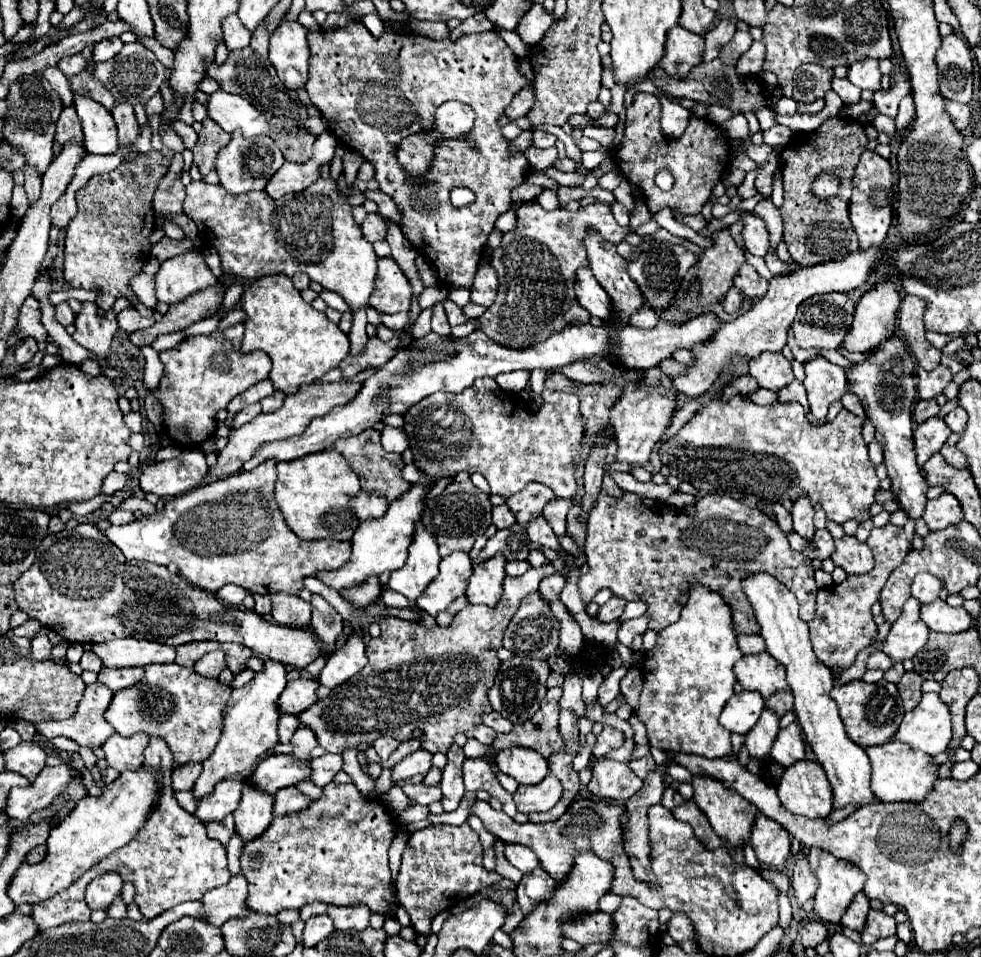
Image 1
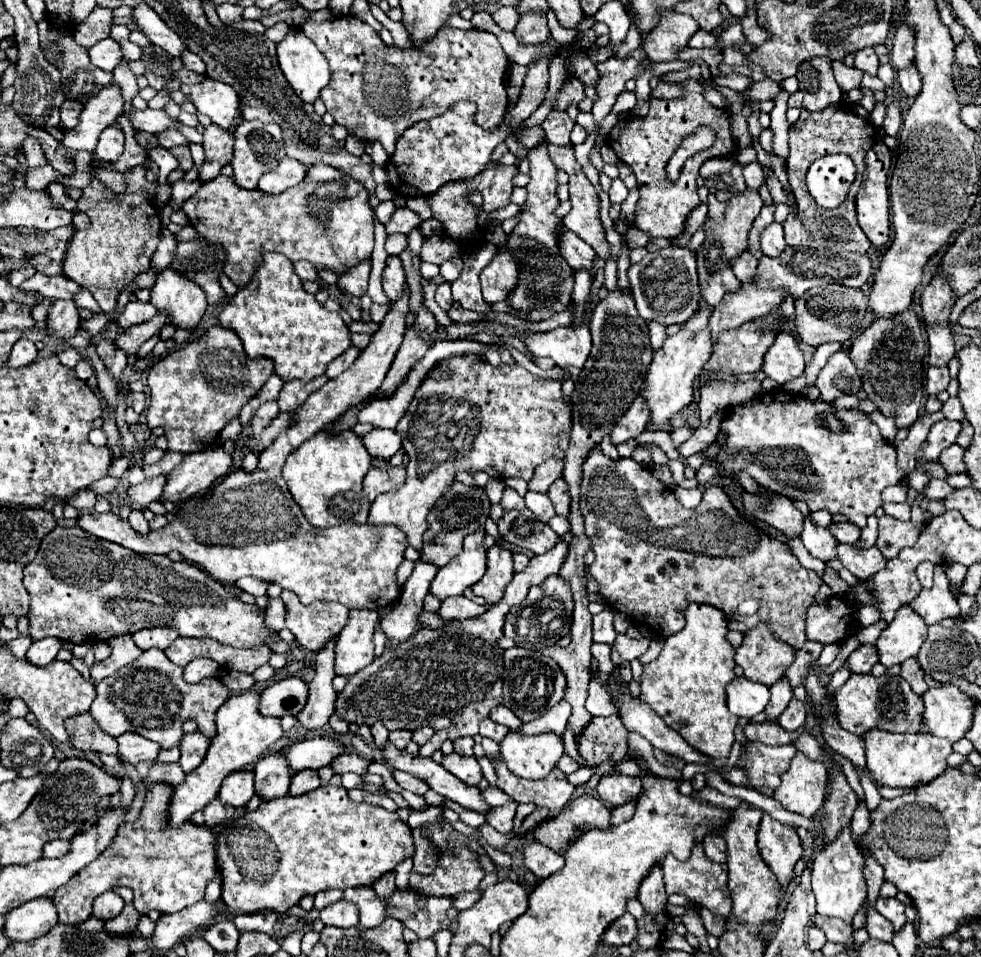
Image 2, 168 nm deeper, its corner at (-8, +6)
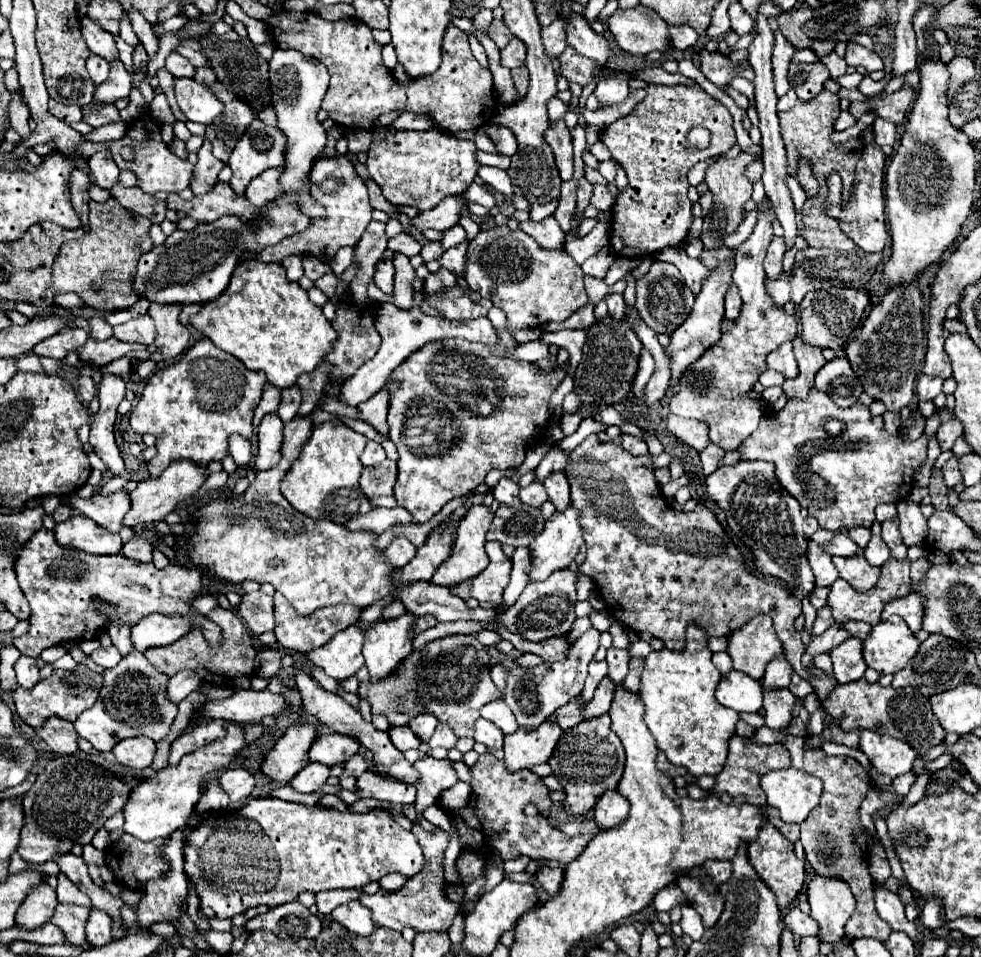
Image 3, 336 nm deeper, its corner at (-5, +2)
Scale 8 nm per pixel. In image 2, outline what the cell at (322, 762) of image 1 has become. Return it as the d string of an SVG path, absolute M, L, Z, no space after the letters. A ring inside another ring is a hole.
M356 752L350 754L340 754L336 762L332 762L332 768L336 770L336 774L344 774L344 772L354 772L354 774L366 774L368 772L368 760L364 760L362 756L358 756Z

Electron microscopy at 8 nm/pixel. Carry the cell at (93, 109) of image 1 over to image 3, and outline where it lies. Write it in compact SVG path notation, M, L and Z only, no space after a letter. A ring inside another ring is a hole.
M99 150L89 158L89 168L91 174L95 176L95 184L99 188L111 188L117 182L119 176L119 168L117 164L113 164L113 158L109 156L109 150Z

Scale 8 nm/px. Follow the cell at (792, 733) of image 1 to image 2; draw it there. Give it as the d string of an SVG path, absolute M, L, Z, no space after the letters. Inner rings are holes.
M792 698L790 704L788 704L788 708L780 714L778 724L780 724L784 730L794 732L794 730L798 730L800 726L804 726L806 710L808 710L806 702L802 702L802 700L798 700L798 698Z

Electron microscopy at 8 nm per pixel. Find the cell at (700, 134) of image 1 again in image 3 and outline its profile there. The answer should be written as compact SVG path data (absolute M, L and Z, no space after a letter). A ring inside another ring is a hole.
M649 84L647 98L637 108L633 108L629 116L619 118L617 122L609 124L601 132L601 140L609 148L613 160L617 160L623 166L629 178L627 190L619 192L615 206L613 206L613 222L611 222L613 250L617 256L651 256L665 246L679 246L687 238L687 230L693 220L691 200L687 196L687 190L689 190L687 172L697 162L727 152L735 144L735 130L733 130L733 118L729 110L719 100L709 96L701 86L697 84L693 86ZM693 126L705 126L711 130L711 146L707 150L689 152L685 148L685 136Z

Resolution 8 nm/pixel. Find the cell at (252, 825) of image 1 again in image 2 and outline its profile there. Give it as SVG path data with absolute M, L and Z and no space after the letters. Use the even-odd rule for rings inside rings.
M286 748L258 760L254 774L256 774L256 794L260 794L264 800L286 796L292 780L292 770L288 768L286 762Z

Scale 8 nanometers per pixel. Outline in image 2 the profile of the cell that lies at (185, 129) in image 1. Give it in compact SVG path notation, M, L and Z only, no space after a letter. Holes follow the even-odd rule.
M132 108L130 112L122 112L122 114L128 116L134 130L144 130L144 132L150 132L150 134L156 134L160 130L176 126L176 122L170 120L164 110L150 110L150 108L136 110L136 108Z

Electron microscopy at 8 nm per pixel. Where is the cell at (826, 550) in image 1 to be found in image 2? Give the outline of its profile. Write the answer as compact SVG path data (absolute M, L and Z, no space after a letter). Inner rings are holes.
M844 520L840 524L832 524L830 532L838 538L838 542L846 542L846 544L856 544L860 538L860 528L848 520Z

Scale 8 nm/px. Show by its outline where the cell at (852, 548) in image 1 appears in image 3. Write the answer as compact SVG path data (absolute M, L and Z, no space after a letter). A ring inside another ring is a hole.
M833 556L833 564L839 570L839 578L847 580L857 592L865 592L869 588L873 588L879 580L879 568L871 566L865 556L851 556L851 558L843 558L843 556Z

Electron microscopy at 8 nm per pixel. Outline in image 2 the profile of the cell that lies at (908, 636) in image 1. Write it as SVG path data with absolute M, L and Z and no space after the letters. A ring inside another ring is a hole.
M902 606L888 628L876 640L880 664L890 668L916 656L926 640L926 630L928 626L924 624L924 620L920 620L920 616L912 612L912 608Z

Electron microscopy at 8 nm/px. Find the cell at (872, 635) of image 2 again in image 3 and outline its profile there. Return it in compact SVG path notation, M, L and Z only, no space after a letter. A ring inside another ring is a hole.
M851 620L851 622L845 624L845 630L847 630L851 636L857 636L859 640L865 640L865 638L869 636L869 632L871 632L871 626L865 624L865 622L855 622L855 620Z

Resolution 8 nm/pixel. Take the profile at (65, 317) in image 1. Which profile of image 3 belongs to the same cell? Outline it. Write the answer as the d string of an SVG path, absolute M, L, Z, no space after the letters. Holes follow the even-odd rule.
M73 328L73 332L61 332L57 336L51 336L49 340L41 340L41 344L33 348L33 352L39 356L63 360L69 352L77 352L77 348L81 348L81 344L85 344L87 338L87 330Z

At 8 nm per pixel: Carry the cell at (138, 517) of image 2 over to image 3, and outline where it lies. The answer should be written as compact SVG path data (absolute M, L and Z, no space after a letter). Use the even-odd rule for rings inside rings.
M135 532L133 538L123 546L123 554L127 558L133 558L133 560L141 560L141 562L151 562L151 552L153 552L153 546L149 544L149 540Z

